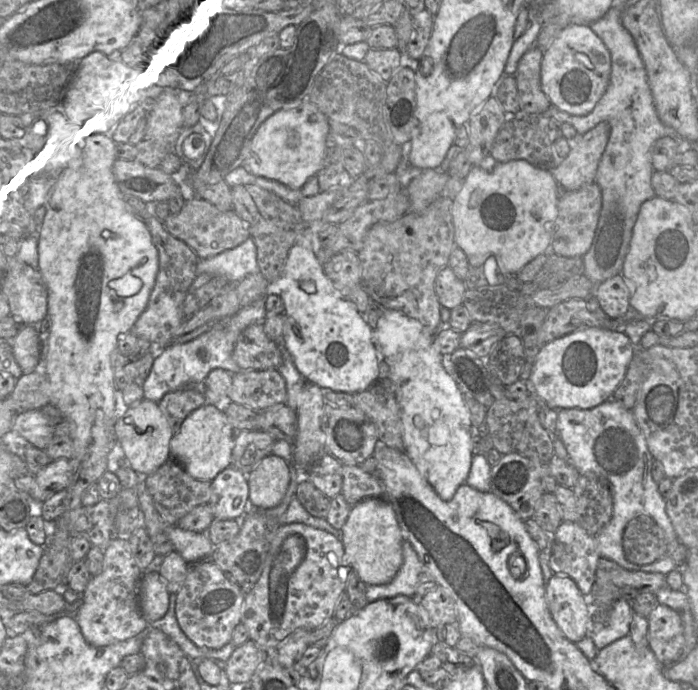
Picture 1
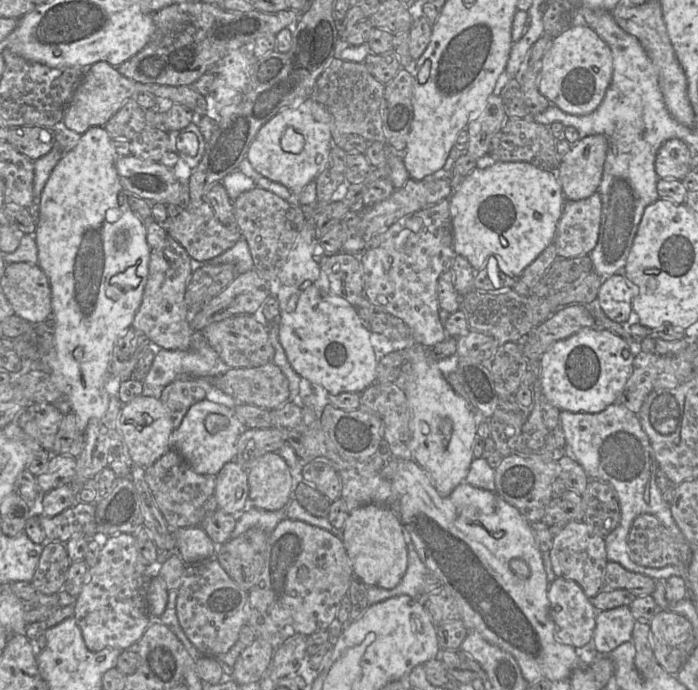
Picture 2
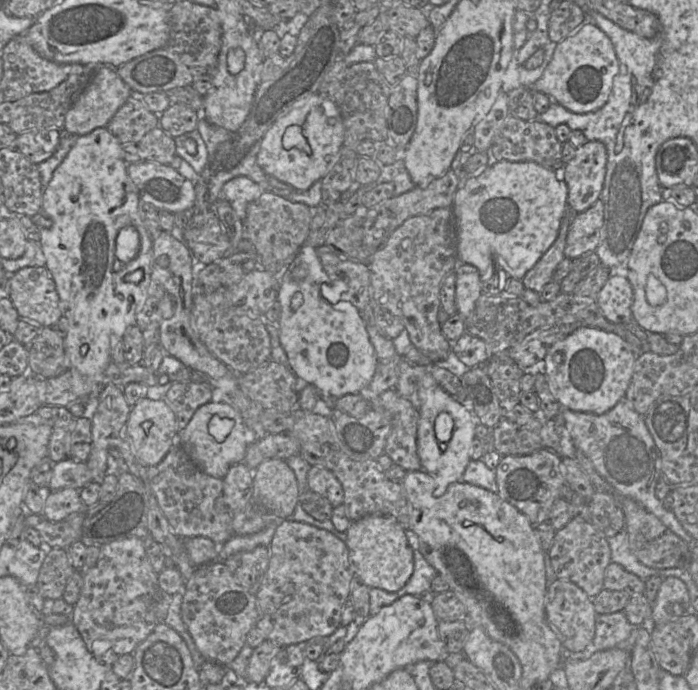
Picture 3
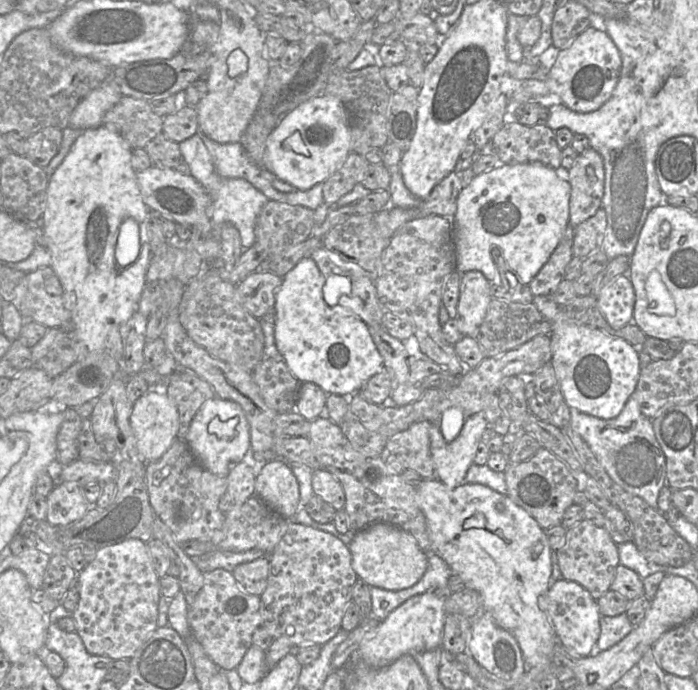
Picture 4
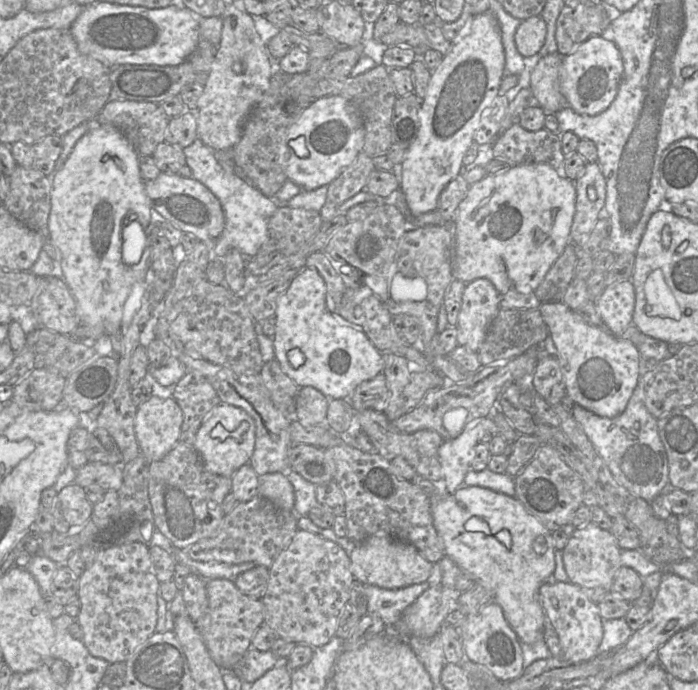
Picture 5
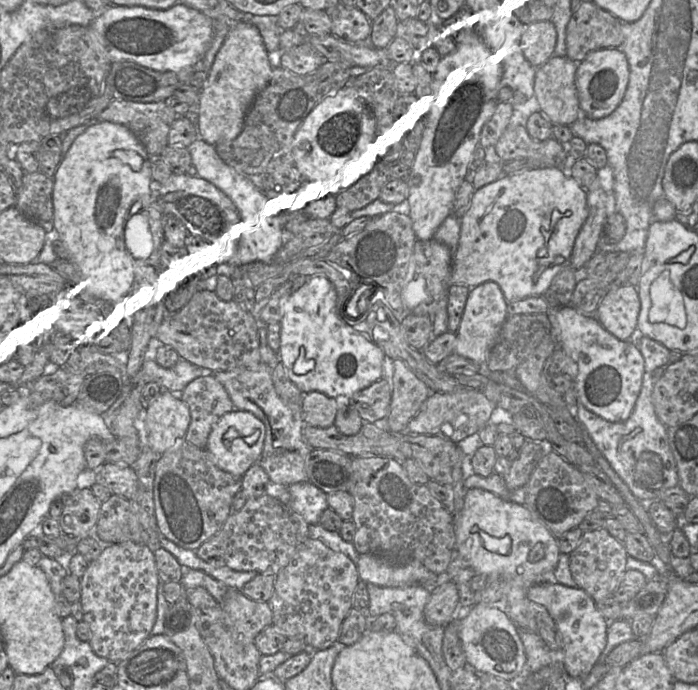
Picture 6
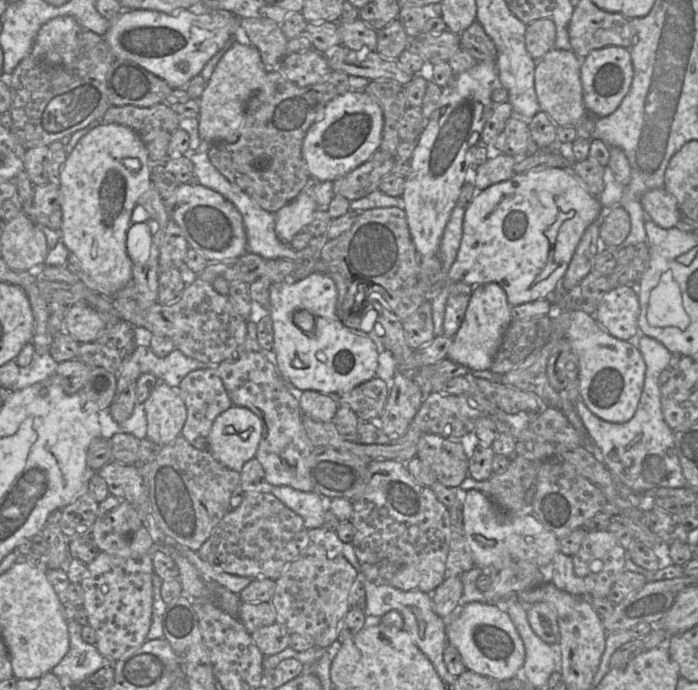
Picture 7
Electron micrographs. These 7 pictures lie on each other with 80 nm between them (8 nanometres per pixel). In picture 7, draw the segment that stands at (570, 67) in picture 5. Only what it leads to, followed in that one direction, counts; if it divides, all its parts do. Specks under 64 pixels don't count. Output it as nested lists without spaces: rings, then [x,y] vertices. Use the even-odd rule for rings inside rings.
[[[607,46],[595,49],[582,59],[580,79],[588,115],[602,118],[613,113],[628,93],[633,74],[630,51],[625,47]]]

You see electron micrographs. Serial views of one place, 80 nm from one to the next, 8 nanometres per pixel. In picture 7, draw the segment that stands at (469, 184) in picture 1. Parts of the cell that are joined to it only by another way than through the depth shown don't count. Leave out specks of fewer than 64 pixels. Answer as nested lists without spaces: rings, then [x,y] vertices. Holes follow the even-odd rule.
[[[545,168],[514,174],[508,180],[475,193],[464,214],[462,239],[448,279],[473,287],[497,283],[504,289],[511,307],[549,297],[560,286],[584,231],[601,214],[598,197],[588,192],[571,168]]]

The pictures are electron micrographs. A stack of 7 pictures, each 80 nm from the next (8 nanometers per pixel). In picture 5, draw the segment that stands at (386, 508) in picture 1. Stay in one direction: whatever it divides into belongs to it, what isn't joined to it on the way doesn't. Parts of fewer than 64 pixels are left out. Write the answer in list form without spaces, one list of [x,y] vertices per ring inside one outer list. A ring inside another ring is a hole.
[[[375,534],[356,544],[350,554],[351,572],[356,581],[383,589],[405,589],[428,581],[433,564],[411,544],[393,539],[387,534]]]

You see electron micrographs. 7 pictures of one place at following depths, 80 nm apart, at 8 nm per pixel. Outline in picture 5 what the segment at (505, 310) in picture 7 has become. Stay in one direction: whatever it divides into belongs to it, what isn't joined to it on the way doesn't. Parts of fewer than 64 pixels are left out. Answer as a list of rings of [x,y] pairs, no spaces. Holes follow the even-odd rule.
[[[486,278],[465,284],[458,314],[457,343],[477,352],[500,310],[500,294]]]

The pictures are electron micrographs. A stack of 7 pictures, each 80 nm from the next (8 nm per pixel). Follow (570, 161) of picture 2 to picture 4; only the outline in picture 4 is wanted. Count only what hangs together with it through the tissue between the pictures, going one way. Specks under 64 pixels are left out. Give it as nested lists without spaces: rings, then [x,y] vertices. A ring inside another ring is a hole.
[[[589,147],[577,156],[567,172],[571,185],[569,224],[575,228],[602,207],[605,180],[603,159]]]

